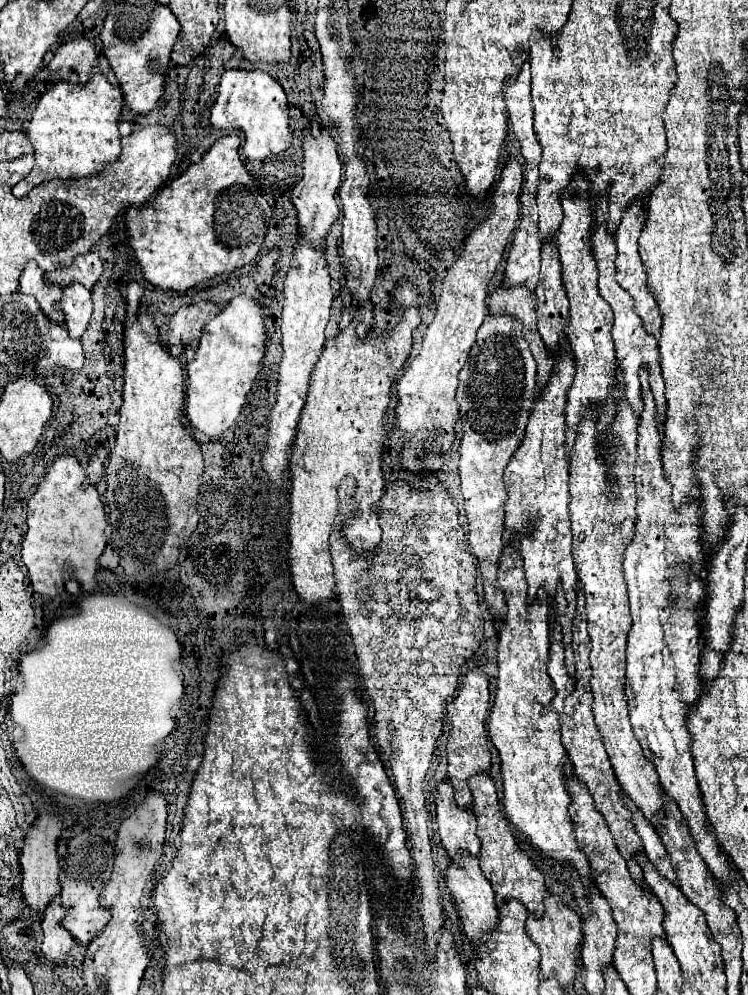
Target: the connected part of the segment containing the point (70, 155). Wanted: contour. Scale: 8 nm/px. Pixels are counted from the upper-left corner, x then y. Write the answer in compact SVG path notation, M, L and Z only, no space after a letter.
M75 72L67 80L57 82L39 100L31 118L27 136L35 148L35 168L13 186L13 196L27 196L29 190L51 178L85 178L113 164L121 154L121 108L121 90L105 74L95 74L85 86L79 86Z

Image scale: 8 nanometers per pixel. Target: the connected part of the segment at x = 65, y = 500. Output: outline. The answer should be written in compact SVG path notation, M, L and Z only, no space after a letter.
M61 456L47 470L27 508L27 534L21 542L21 560L29 570L35 592L53 598L65 592L65 584L75 580L89 594L95 588L97 558L105 550L107 516L97 488L85 486L85 468L75 456Z

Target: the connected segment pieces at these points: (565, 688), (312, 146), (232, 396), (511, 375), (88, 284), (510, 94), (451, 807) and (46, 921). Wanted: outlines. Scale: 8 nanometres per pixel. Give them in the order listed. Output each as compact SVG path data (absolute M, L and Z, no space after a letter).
M577 584L577 616L573 620L573 654L575 654L575 678L569 676L567 668L565 668L565 646L563 646L563 634L559 634L559 626L555 626L555 616L551 616L551 632L549 632L549 676L555 684L555 690L557 690L557 696L553 698L553 708L557 710L559 714L559 722L561 722L561 742L573 762L573 768L575 768L575 774L579 778L583 778L583 782L587 784L593 800L595 800L595 808L603 814L615 842L617 842L617 848L621 852L621 856L627 860L629 864L629 872L637 878L637 882L645 888L645 882L643 882L643 872L641 872L641 864L635 860L635 856L639 852L643 852L643 842L639 838L639 834L635 832L635 824L633 824L633 818L631 818L631 812L623 806L621 802L621 794L619 794L619 784L615 780L615 774L613 774L613 768L609 764L609 758L607 758L607 752L605 752L605 746L603 746L603 738L593 722L593 712L591 712L591 704L593 704L593 694L591 694L591 688L589 688L589 678L591 678L591 666L589 666L589 650L591 650L591 644L585 636L585 626L587 626L587 618L583 614L583 590L579 588Z
M315 124L317 132L313 126L303 128L303 178L291 192L291 200L297 208L297 218L299 218L299 230L313 242L313 246L323 246L325 236L329 234L331 224L335 222L339 214L339 206L335 202L337 188L341 184L341 160L337 154L337 142L333 140L331 128Z
M237 296L233 298L207 326L203 326L201 342L199 348L193 350L191 346L185 346L185 362L187 362L187 396L185 396L185 416L193 428L207 436L217 436L223 434L233 426L237 420L245 396L249 394L259 368L261 360L265 354L265 326L263 326L263 316L261 316L261 306L255 302L255 298L249 296Z
M487 316L477 330L477 340L459 374L459 396L469 396L469 406L459 406L461 416L457 420L459 430L455 434L455 454L459 454L459 474L463 474L461 520L467 522L467 542L471 544L471 556L475 556L481 570L485 602L501 618L505 616L505 594L497 586L497 562L503 550L503 506L507 500L503 470L525 436L525 424L535 400L535 370L535 360L521 332L521 322L513 316Z
M89 252L89 254L77 256L69 268L47 272L45 282L57 284L57 286L67 286L67 284L79 282L79 284L83 284L85 288L91 290L93 284L99 280L101 272L103 272L103 264L101 264L99 256Z
M523 60L523 66L513 82L505 86L505 102L507 112L513 124L513 132L521 144L521 148L529 154L525 154L525 178L537 176L537 164L539 164L539 140L533 132L533 108L531 108L531 76L529 76L529 60Z
M443 780L437 786L437 824L439 824L439 836L443 840L445 850L449 856L459 862L461 850L467 850L469 854L479 854L479 838L475 834L475 814L471 810L463 810L457 806L453 798L453 786L449 780Z
M53 900L47 910L45 916L41 920L41 954L45 956L45 960L53 966L59 968L63 964L63 960L69 960L67 956L71 954L71 946L79 944L79 942L71 942L71 934L59 924L59 920L65 916L65 908L61 906L59 900Z

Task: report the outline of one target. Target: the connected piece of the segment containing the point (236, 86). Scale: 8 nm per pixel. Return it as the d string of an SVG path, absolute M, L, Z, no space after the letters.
M225 70L219 82L219 96L211 108L211 126L219 130L237 128L245 134L245 156L249 160L271 158L291 146L287 96L281 84L261 70Z

